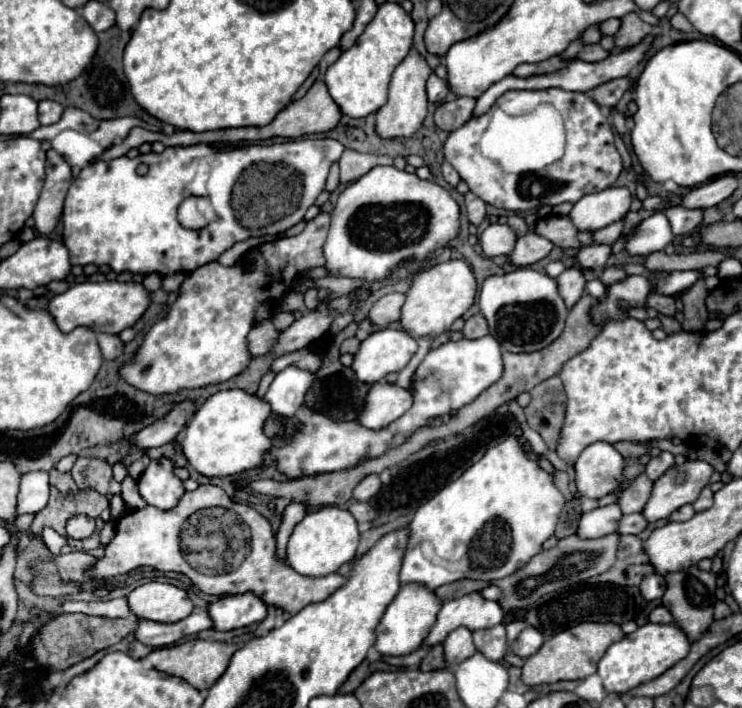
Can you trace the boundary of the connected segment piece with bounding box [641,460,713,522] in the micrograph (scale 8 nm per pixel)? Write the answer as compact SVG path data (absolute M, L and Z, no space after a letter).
M687 460L683 466L673 466L655 480L651 498L641 514L647 522L657 522L677 508L695 502L701 488L709 482L711 472L713 468L701 460Z

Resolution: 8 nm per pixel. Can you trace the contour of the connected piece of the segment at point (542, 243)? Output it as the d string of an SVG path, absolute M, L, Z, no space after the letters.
M529 230L525 236L517 238L517 244L515 244L513 252L509 254L509 262L519 268L531 266L531 264L543 260L551 252L551 248L553 248L553 244L547 238Z

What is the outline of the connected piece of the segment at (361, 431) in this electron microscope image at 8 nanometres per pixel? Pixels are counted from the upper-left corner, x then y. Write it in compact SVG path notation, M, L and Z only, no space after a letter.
M491 334L477 340L457 340L445 342L437 348L431 348L423 362L411 376L409 392L413 396L413 406L389 426L371 430L363 424L355 422L331 422L325 414L311 410L309 406L301 406L295 412L297 430L285 438L281 446L273 446L269 452L277 464L277 472L287 476L289 480L301 476L315 476L331 470L343 470L343 466L355 466L355 462L363 462L363 458L379 458L383 450L391 446L401 446L415 430L425 428L431 418L451 414L467 404L471 404L483 390L495 384L503 374L501 362L501 346L491 338Z

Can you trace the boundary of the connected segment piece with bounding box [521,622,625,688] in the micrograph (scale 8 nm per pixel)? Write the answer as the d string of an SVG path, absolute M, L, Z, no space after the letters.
M583 622L573 626L571 630L557 632L547 640L537 654L525 660L521 668L521 680L527 686L539 686L539 684L553 684L559 680L583 680L597 672L597 662L605 654L605 650L619 642L625 634L617 624L599 624L599 622Z

